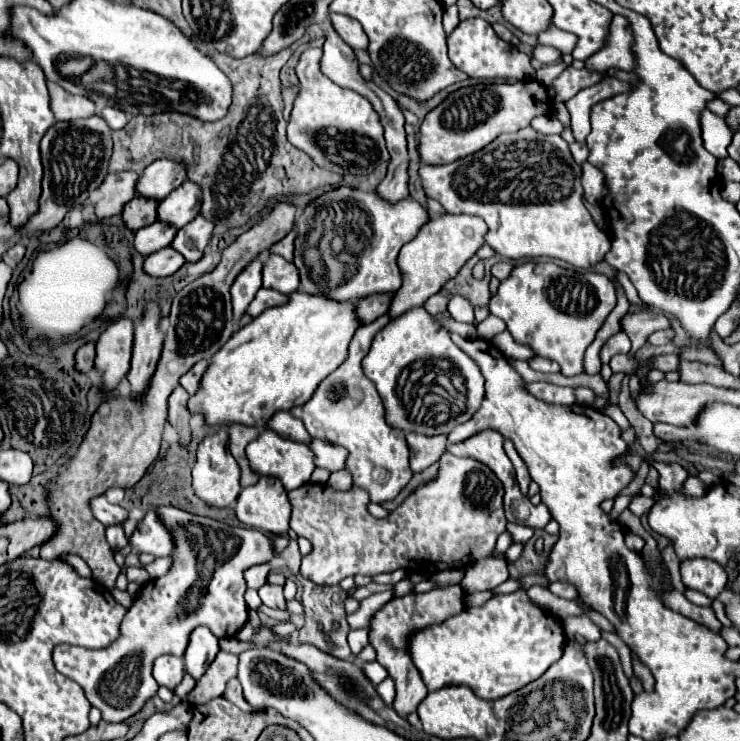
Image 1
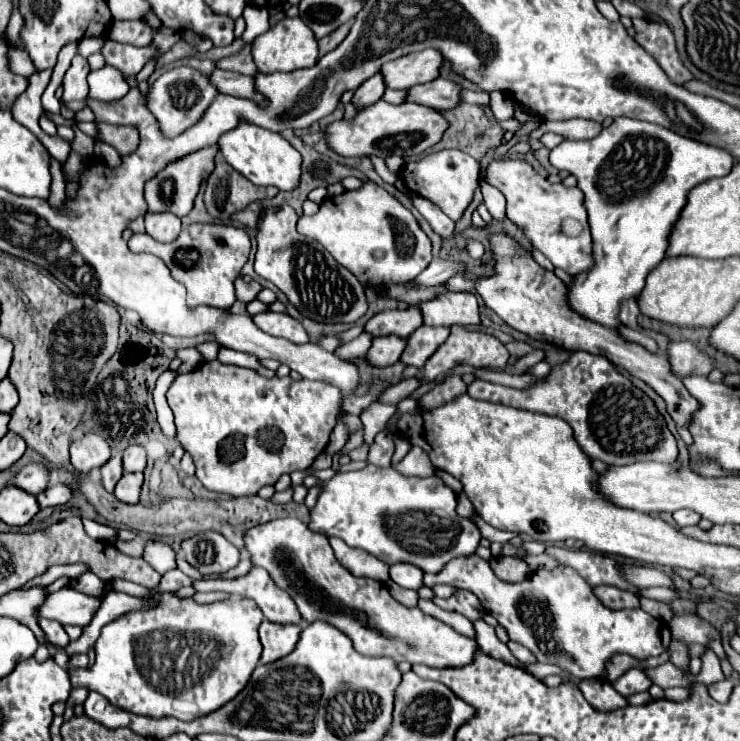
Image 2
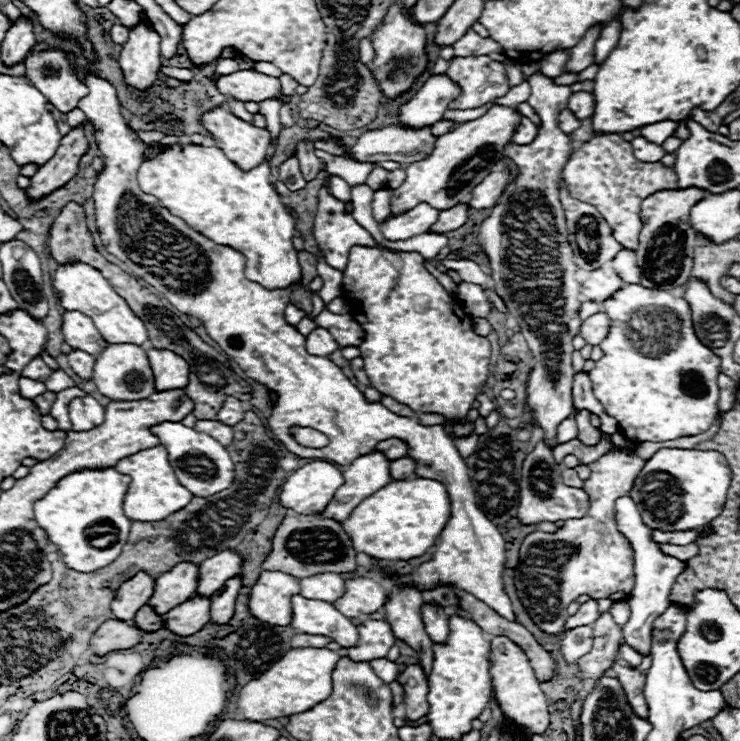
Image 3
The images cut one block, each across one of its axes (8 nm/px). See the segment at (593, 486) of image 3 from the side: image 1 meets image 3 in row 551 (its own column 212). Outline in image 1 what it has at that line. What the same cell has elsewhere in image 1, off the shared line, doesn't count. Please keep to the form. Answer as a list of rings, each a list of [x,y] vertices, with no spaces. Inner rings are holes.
[[[160,506],[158,514],[174,536],[176,552],[172,570],[156,580],[146,582],[128,608],[120,636],[108,648],[88,650],[60,644],[54,648],[56,670],[84,688],[88,702],[102,712],[104,722],[124,722],[142,710],[146,700],[156,696],[158,684],[152,678],[152,664],[162,654],[184,656],[190,632],[204,624],[218,638],[236,636],[248,622],[244,602],[244,570],[270,562],[272,542],[258,530],[234,528],[224,522],[196,516],[174,506]]]

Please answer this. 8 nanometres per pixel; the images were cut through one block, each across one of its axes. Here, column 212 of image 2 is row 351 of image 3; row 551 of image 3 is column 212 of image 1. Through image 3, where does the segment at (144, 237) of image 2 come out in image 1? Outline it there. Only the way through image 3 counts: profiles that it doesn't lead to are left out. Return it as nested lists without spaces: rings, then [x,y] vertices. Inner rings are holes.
[[[228,434],[206,436],[198,444],[196,464],[194,464],[194,470],[192,470],[192,488],[194,488],[196,496],[202,498],[210,506],[218,506],[218,508],[230,506],[230,504],[234,504],[234,500],[240,494],[238,476],[240,476],[238,464],[234,460],[234,456],[228,452]]]

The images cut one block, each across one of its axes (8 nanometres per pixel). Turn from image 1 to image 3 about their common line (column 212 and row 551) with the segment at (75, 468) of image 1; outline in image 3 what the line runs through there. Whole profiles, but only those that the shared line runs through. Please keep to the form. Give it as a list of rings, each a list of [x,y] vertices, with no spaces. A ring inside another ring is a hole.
[[[288,510],[272,538],[272,550],[262,562],[262,570],[278,570],[296,578],[306,578],[322,572],[352,572],[356,570],[356,552],[340,522],[320,516],[304,516]]]

